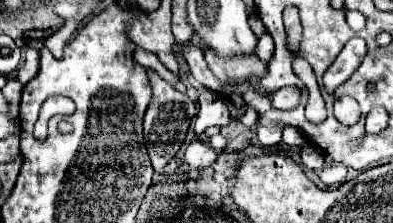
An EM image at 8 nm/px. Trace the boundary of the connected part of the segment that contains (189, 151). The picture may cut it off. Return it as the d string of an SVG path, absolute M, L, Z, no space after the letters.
M194 142L194 144L190 144L190 146L186 148L184 158L186 158L186 162L188 162L192 168L198 168L198 170L210 168L210 166L214 166L216 160L218 160L216 152L214 152L208 144L204 144L204 142Z

